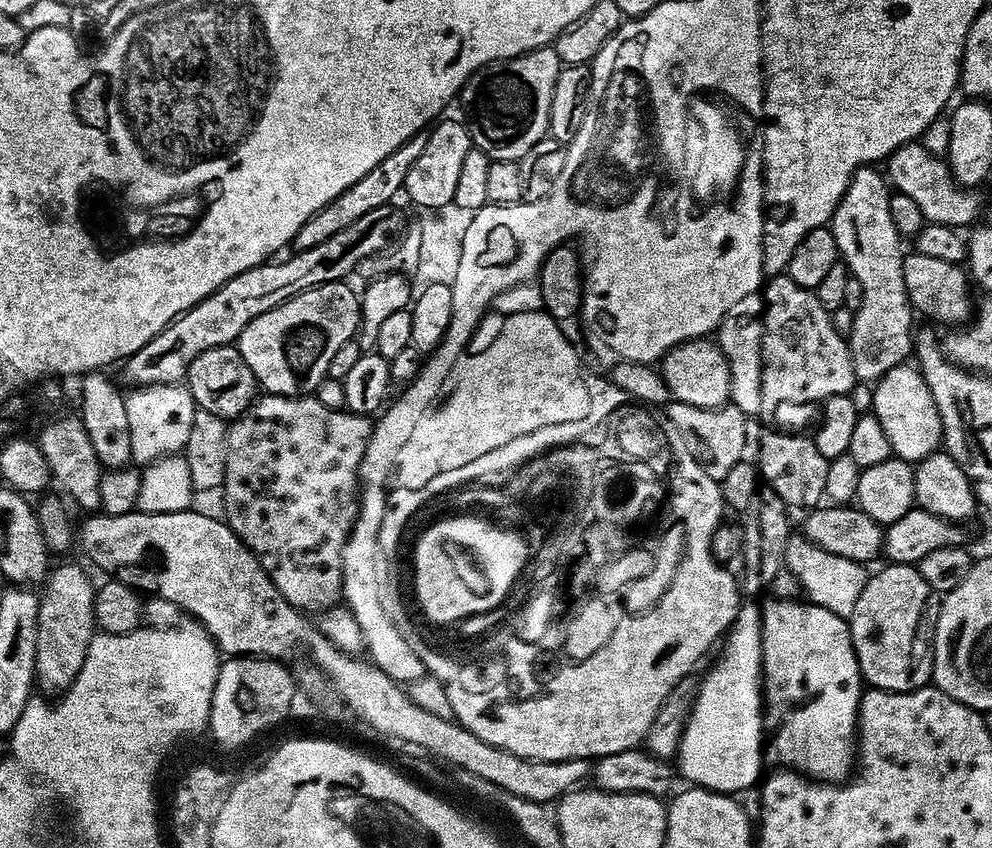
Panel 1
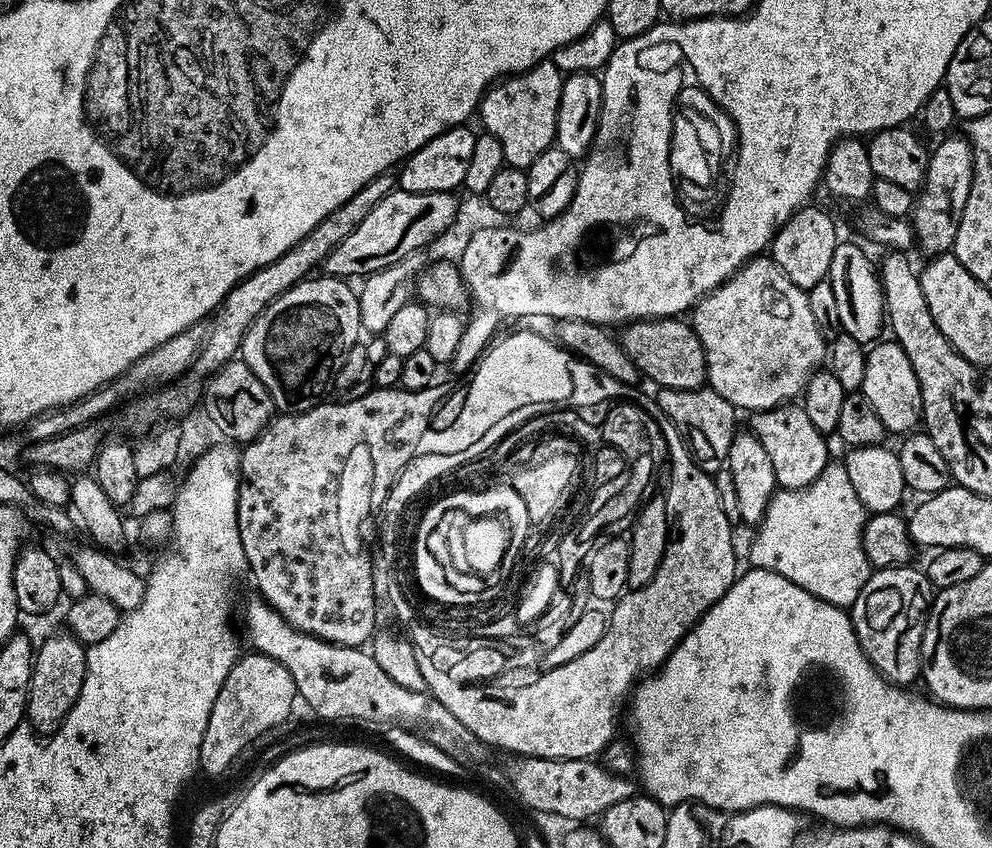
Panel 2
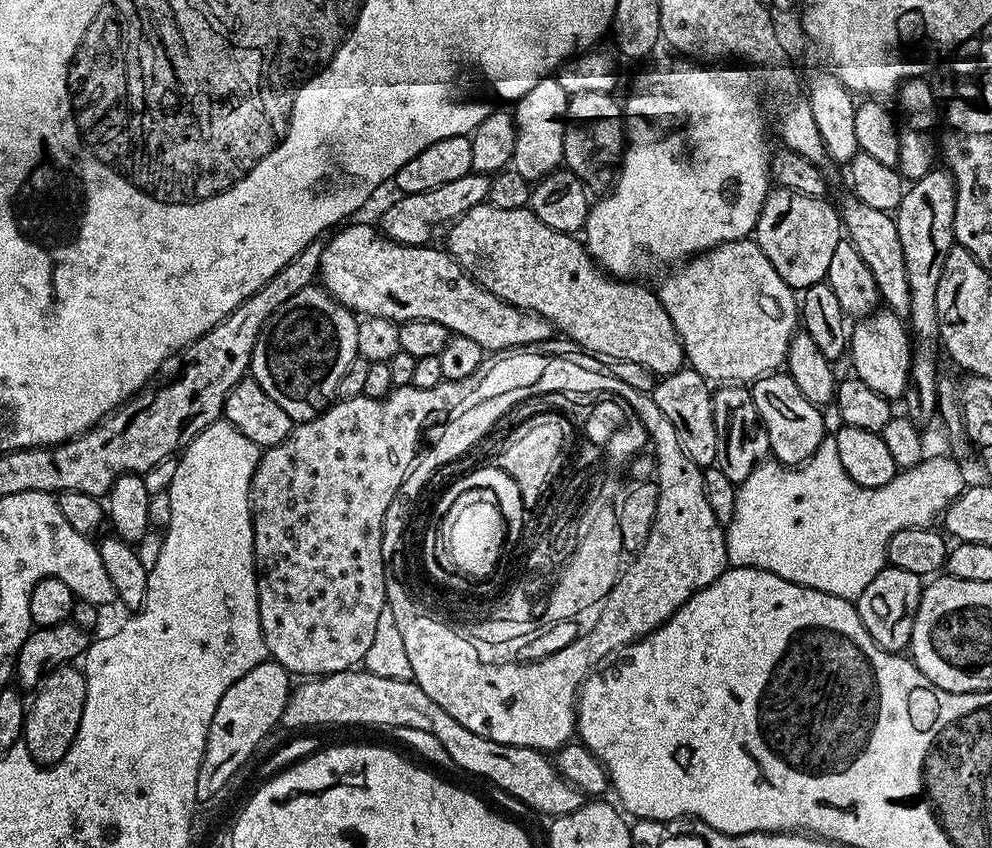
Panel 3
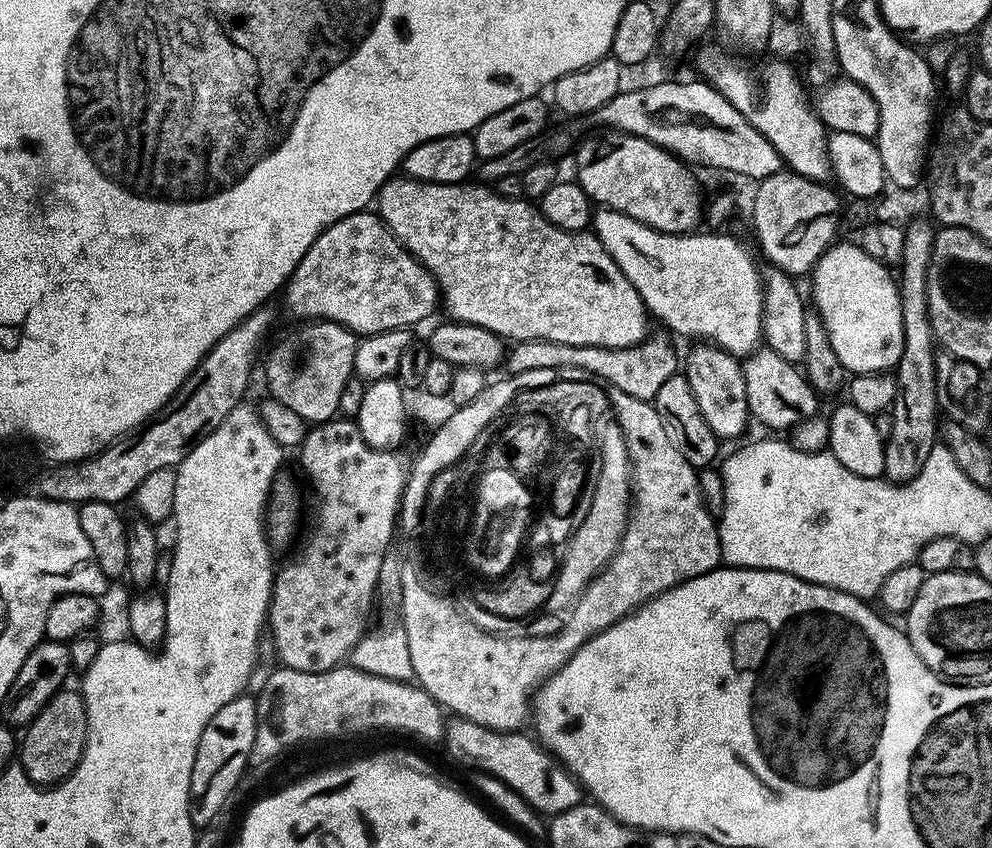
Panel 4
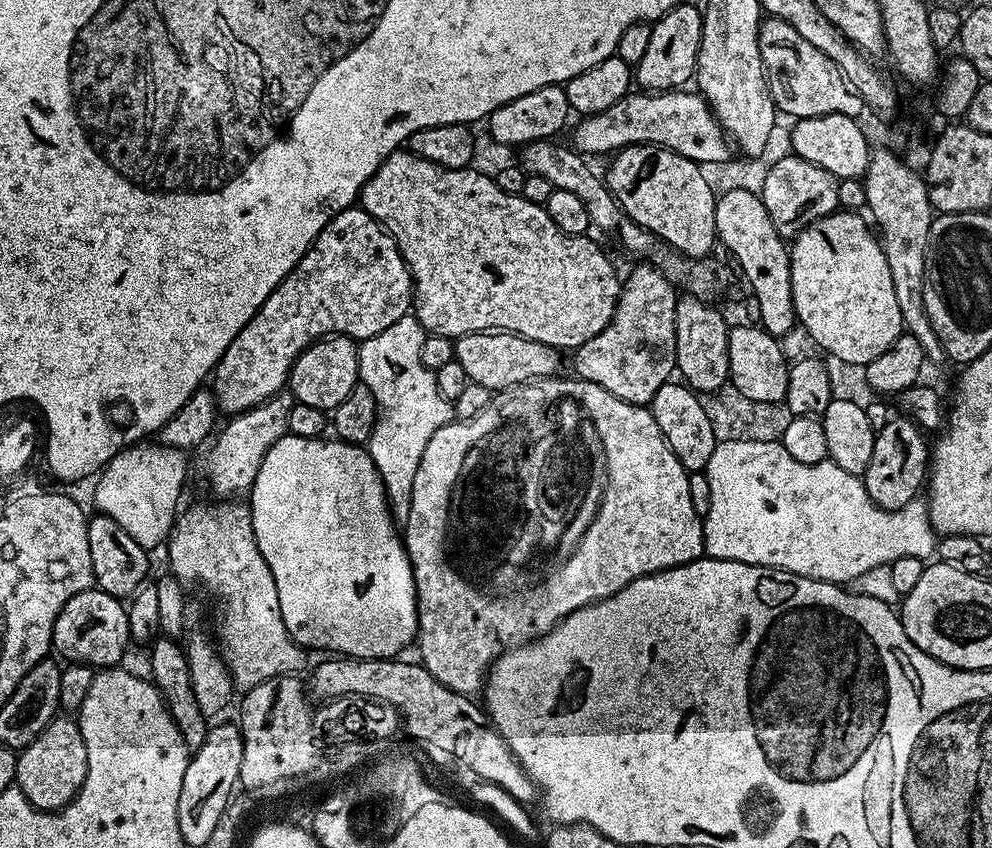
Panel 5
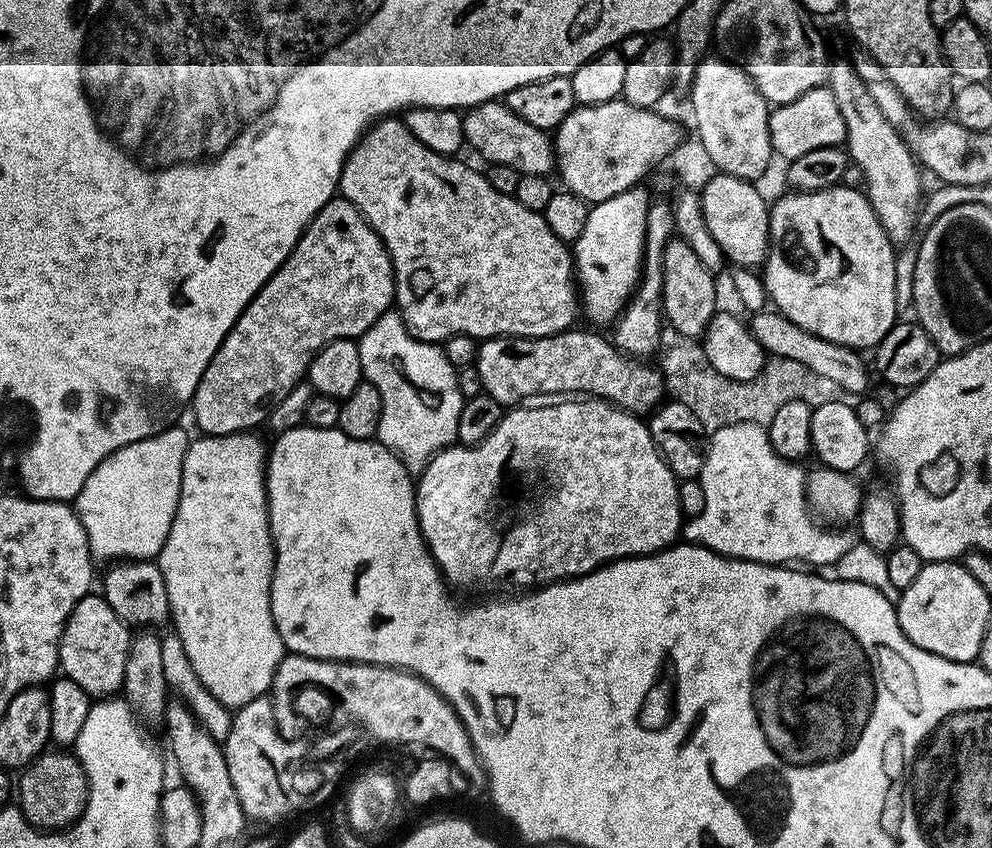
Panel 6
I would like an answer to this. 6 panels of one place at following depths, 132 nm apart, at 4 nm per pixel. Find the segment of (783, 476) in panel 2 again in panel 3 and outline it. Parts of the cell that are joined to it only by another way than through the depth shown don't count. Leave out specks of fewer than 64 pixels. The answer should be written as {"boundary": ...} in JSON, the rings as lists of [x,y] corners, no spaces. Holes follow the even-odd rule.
{"boundary":[[[777,370],[769,376],[763,376],[761,380],[751,385],[750,391],[754,398],[754,406],[758,406],[760,420],[768,435],[768,447],[771,455],[779,464],[799,466],[804,464],[815,452],[824,440],[824,416],[821,409],[814,402],[809,402],[803,396],[802,390],[790,378],[787,371]]]}

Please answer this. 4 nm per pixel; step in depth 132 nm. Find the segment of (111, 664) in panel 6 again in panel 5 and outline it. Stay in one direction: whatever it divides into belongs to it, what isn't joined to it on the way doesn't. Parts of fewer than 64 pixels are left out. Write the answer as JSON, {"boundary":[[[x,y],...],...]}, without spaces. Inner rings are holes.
{"boundary":[[[95,586],[82,590],[62,606],[52,631],[52,648],[65,656],[65,661],[86,664],[96,670],[111,670],[121,663],[130,645],[128,609],[117,597]]]}

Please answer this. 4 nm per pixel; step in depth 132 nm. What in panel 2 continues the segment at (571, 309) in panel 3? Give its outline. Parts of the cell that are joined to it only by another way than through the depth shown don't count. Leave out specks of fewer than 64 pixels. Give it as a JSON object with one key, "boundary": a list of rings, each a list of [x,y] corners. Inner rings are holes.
{"boundary":[[[661,318],[658,320],[638,320],[623,329],[624,336],[619,337],[620,345],[630,354],[630,358],[638,366],[645,377],[648,376],[660,388],[674,390],[694,390],[705,387],[708,378],[706,354],[702,342],[698,342],[698,334],[692,329],[691,323],[684,318]]]}

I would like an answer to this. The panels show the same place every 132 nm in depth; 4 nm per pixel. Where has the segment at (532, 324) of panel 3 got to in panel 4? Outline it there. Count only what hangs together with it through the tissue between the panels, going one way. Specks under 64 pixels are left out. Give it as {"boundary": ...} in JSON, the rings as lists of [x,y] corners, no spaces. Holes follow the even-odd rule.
{"boundary":[[[372,210],[350,214],[326,229],[314,246],[306,250],[302,262],[298,262],[283,296],[289,314],[297,316],[297,321],[333,320],[335,324],[343,324],[361,337],[395,328],[411,329],[411,324],[426,319],[442,300],[431,272],[396,239],[388,225]]]}

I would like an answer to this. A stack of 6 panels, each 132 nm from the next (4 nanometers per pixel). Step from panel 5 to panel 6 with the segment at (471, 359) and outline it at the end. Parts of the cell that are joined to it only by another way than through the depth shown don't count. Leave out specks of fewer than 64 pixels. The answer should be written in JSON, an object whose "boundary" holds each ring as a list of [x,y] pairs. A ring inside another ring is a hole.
{"boundary":[[[569,330],[553,336],[493,336],[485,339],[477,347],[475,370],[480,376],[480,387],[490,398],[494,398],[501,406],[520,406],[531,396],[540,398],[560,398],[565,394],[583,394],[588,398],[599,398],[625,408],[627,412],[648,414],[665,399],[666,387],[664,373],[659,367],[629,358],[614,347],[613,341],[599,336],[599,331],[576,332]]]}

